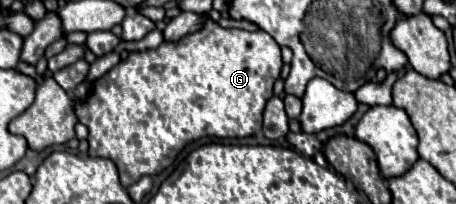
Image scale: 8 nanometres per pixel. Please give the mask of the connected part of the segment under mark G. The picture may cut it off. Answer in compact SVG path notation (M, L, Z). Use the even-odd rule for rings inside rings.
M207 16L199 32L191 32L177 42L163 42L155 50L131 52L125 62L119 62L93 84L89 98L75 106L79 122L89 128L89 156L111 158L119 168L123 188L129 188L141 176L153 176L165 170L189 142L203 136L251 136L261 130L263 110L273 96L273 84L281 74L281 66L279 44L267 32L221 28Z

